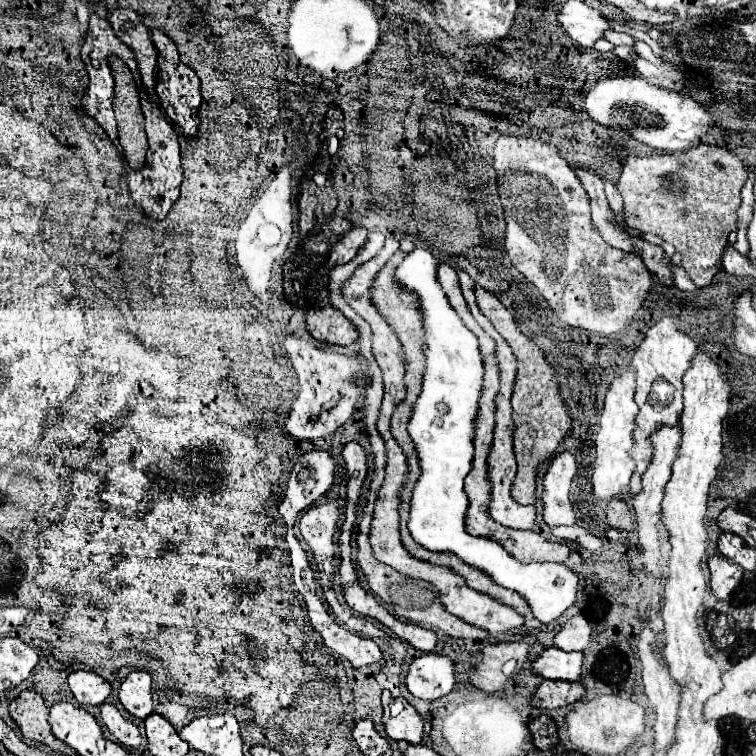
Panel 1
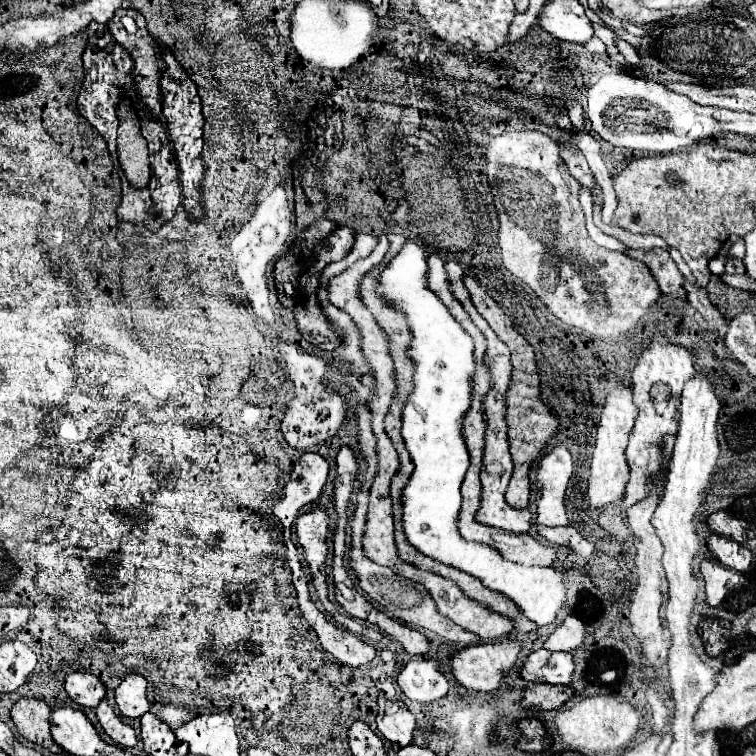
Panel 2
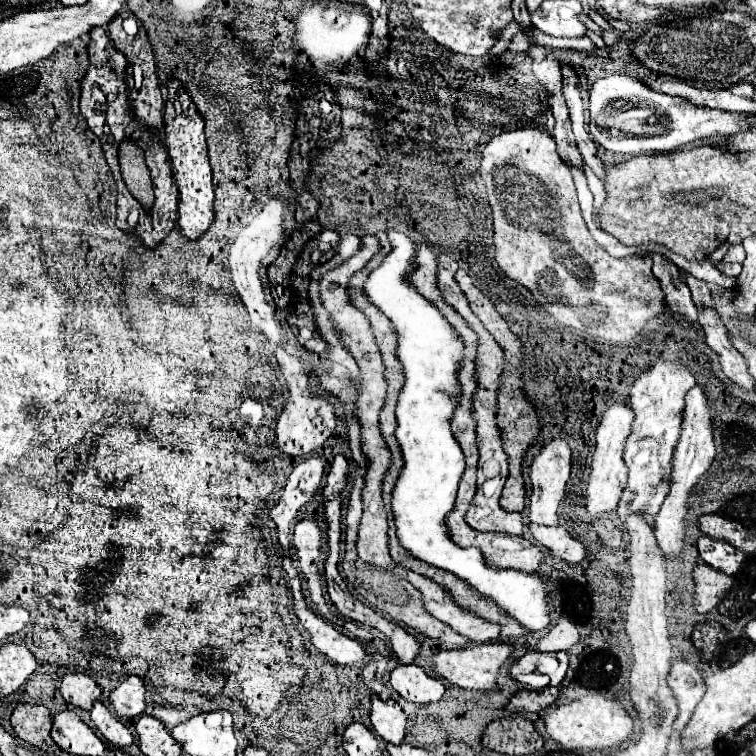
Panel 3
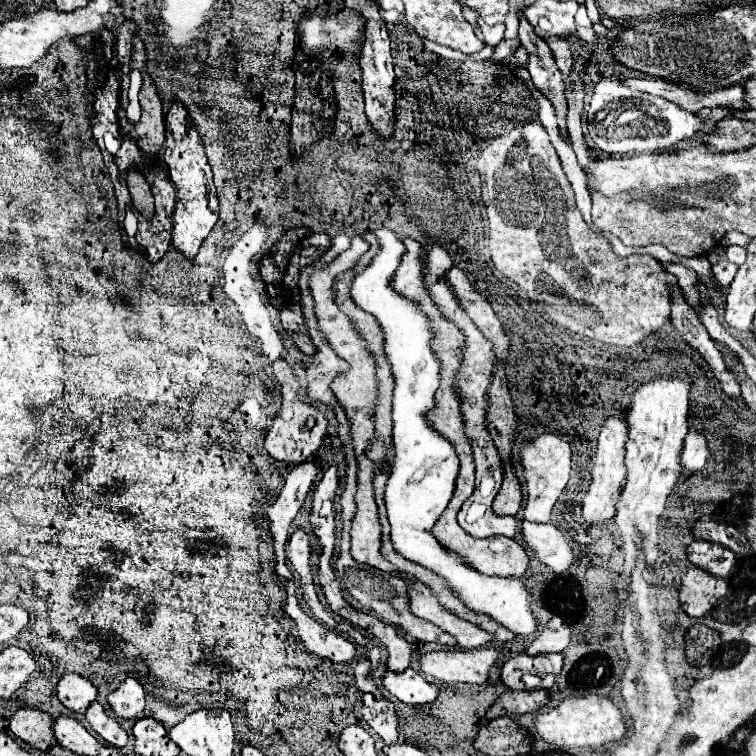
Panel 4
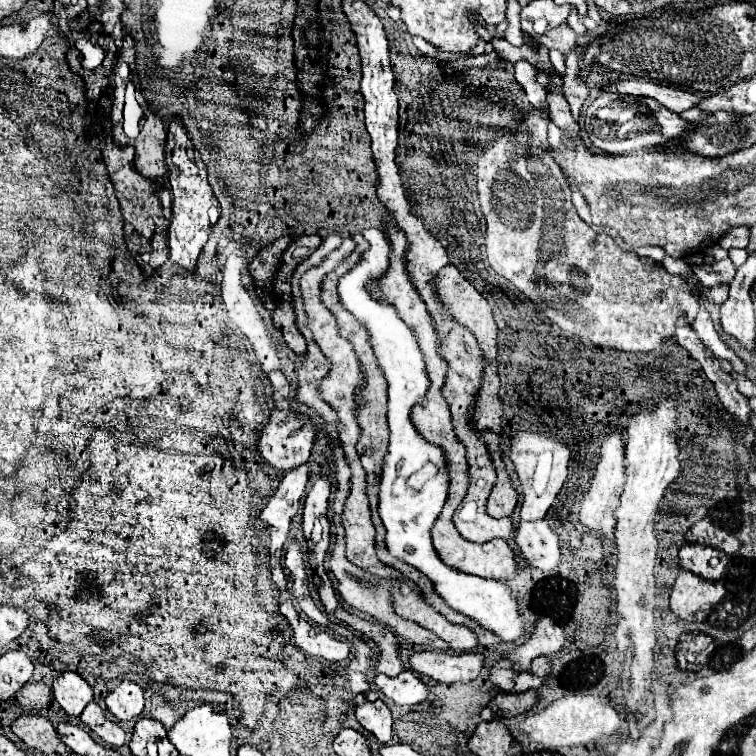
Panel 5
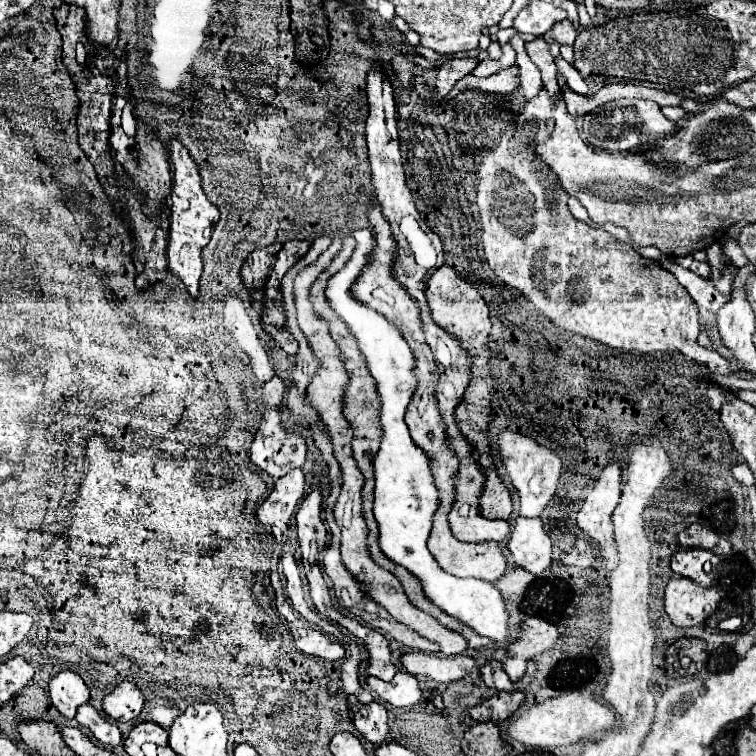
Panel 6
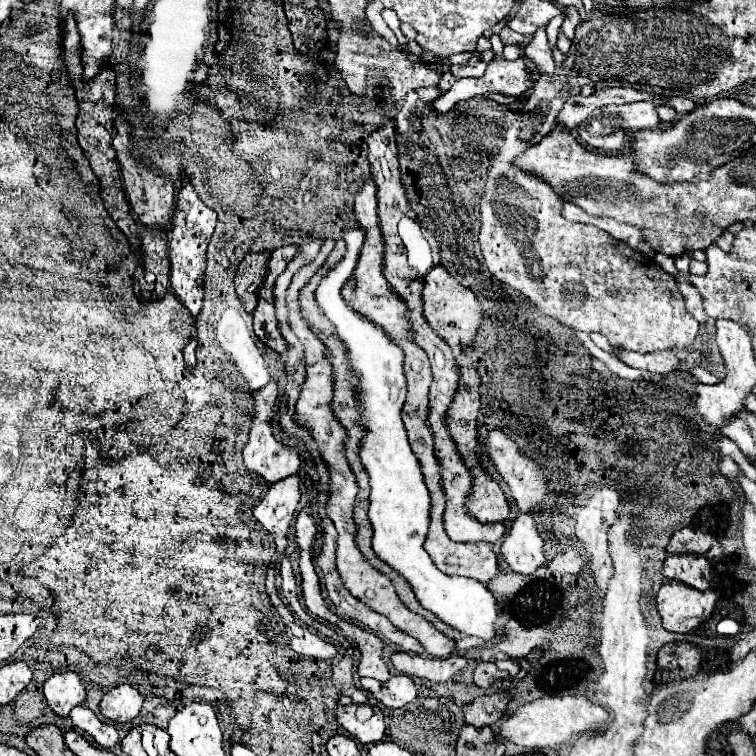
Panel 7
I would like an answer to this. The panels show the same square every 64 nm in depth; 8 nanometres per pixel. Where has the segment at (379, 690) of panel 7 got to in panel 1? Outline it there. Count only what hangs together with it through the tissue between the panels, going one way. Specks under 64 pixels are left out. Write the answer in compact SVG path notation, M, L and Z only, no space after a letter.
M422 654L410 662L404 684L414 698L438 700L454 686L454 664L446 656Z

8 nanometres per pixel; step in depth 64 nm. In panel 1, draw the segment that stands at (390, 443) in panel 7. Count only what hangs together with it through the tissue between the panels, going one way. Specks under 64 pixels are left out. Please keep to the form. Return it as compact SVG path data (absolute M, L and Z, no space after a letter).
M416 246L398 264L394 274L394 280L402 290L418 296L426 356L422 390L412 404L406 426L420 460L420 478L410 498L408 532L414 542L426 550L454 554L464 564L484 572L494 584L518 592L528 602L534 618L542 624L550 624L576 602L578 576L564 564L522 564L508 556L494 540L476 538L464 530L464 516L468 510L464 478L470 472L474 458L474 418L478 412L484 366L476 336L462 324L454 308L450 308L442 286L436 282L436 268L438 258Z

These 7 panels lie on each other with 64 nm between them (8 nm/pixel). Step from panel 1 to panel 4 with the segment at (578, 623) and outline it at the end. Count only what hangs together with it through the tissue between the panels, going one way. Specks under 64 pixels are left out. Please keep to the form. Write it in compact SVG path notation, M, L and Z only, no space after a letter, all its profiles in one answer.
M552 616L546 626L540 630L540 634L532 640L530 646L526 646L522 652L528 656L538 656L546 652L560 654L572 640L572 630L564 624L560 616Z

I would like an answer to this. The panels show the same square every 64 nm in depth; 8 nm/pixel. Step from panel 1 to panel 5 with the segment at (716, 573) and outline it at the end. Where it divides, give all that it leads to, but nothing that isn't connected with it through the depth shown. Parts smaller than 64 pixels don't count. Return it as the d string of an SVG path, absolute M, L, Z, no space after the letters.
M680 572L670 592L670 610L686 622L704 622L714 606L724 598L726 588L720 582L706 582L696 574Z

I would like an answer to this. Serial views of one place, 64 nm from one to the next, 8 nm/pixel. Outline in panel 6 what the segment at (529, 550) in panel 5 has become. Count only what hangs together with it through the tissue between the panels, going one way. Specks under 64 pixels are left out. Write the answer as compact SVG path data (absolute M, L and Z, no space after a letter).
M518 518L506 544L518 566L532 574L544 572L552 564L552 540L540 518Z

